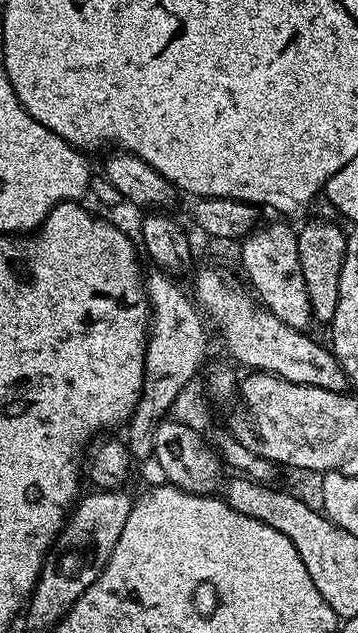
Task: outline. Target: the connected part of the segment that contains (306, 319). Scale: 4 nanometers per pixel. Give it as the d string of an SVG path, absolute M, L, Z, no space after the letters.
M273 219L270 225L262 224L240 242L241 265L245 268L245 273L249 276L248 284L255 294L256 300L260 301L266 309L275 315L287 327L292 329L308 330L314 324L313 312L311 311L310 300L307 299L307 283L303 280L303 267L299 267L299 247L297 246L297 233L289 225L284 225L284 220Z

